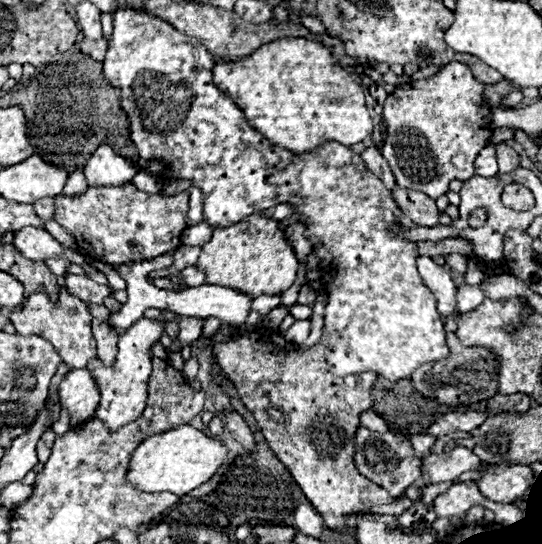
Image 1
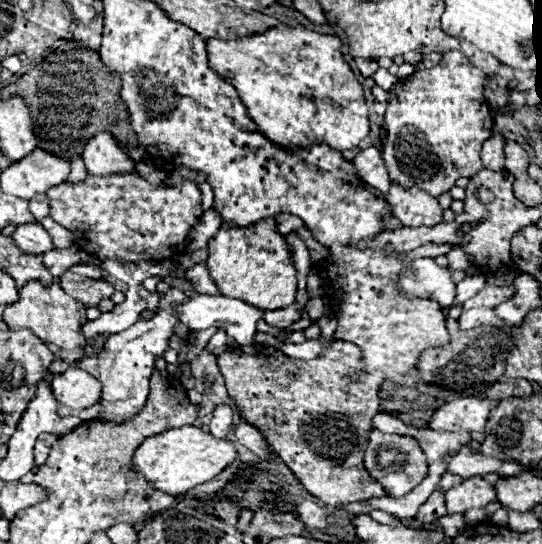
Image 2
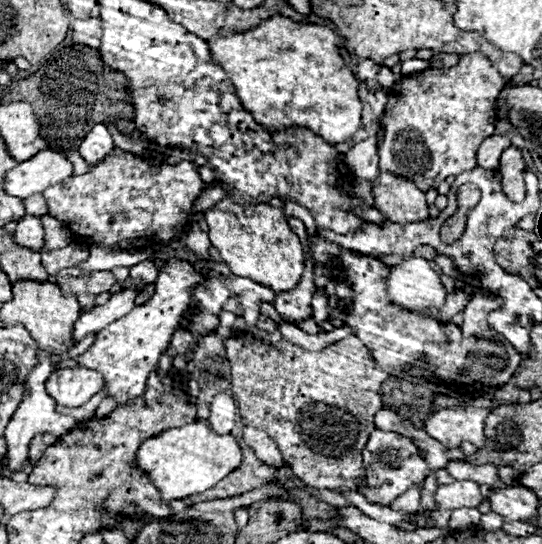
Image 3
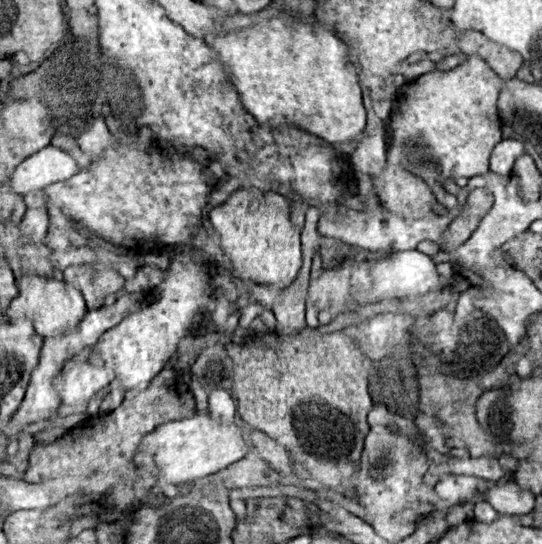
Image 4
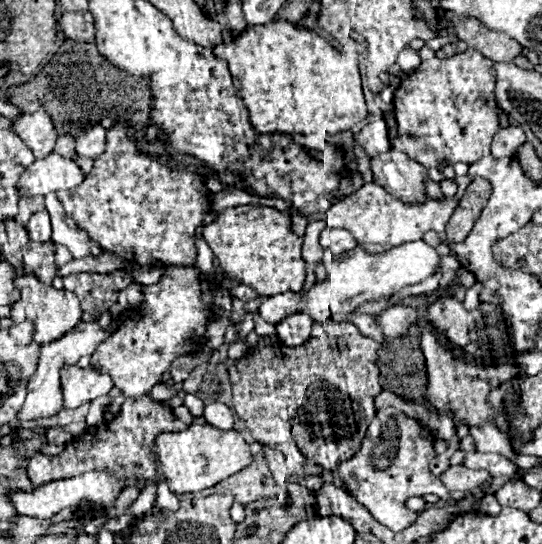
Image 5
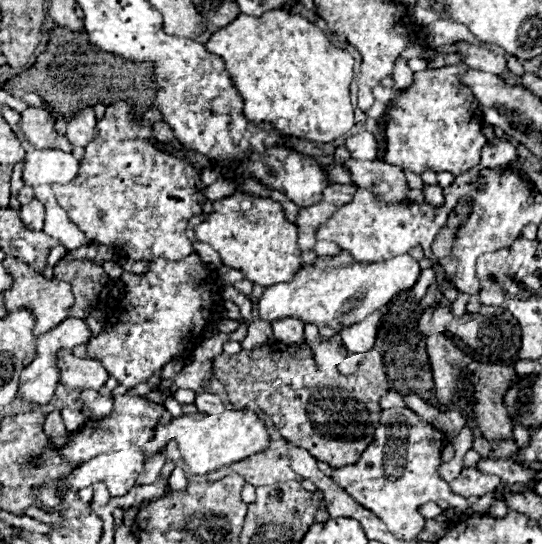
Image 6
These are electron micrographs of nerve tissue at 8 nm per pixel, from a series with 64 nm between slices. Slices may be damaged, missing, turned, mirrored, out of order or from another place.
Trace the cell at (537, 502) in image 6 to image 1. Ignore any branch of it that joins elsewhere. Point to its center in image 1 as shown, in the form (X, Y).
(506, 483)

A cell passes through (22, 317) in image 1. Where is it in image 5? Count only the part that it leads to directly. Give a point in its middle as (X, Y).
(55, 312)

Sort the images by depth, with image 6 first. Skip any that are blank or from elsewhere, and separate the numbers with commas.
6, 5, 4, 3, 2, 1

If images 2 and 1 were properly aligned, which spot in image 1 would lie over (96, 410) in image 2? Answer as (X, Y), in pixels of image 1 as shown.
(101, 406)

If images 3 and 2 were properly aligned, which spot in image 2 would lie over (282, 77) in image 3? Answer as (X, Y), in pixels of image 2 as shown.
(291, 80)

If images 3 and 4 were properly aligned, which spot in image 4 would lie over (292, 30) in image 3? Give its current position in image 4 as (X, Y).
(294, 39)

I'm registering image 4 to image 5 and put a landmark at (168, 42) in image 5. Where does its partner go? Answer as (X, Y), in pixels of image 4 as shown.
(160, 29)

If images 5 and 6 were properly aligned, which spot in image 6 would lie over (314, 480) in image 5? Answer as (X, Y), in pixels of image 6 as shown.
(322, 486)

